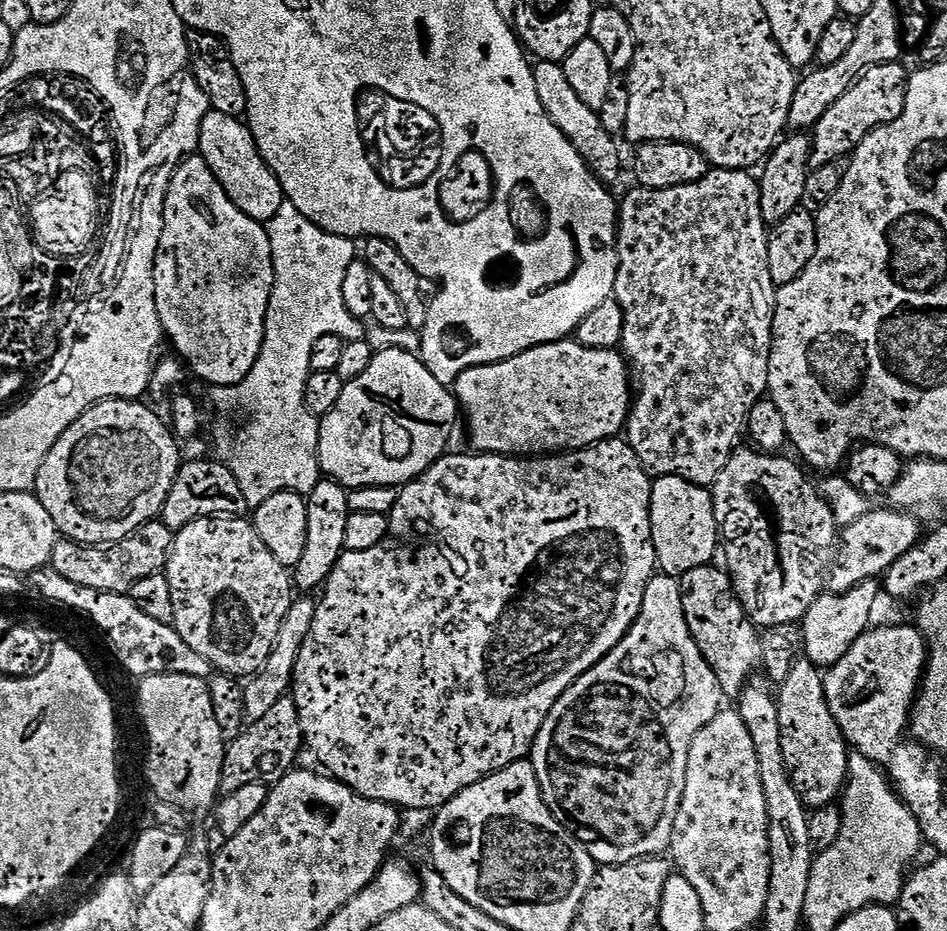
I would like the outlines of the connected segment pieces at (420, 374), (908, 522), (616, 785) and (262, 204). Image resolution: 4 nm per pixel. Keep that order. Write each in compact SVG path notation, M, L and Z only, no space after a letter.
M402 348L377 351L367 370L345 383L338 406L319 421L319 466L323 475L349 490L403 486L421 476L449 451L448 443L456 428L458 401L443 382L415 351Z
M880 508L877 512L869 510L847 525L848 533L845 536L843 533L842 536L844 561L840 565L839 563L835 565L837 568L832 576L832 584L830 580L833 593L843 594L858 587L859 584L875 581L877 579L875 576L883 577L898 558L902 558L907 551L922 540L920 524L912 517L913 513L892 508Z
M657 574L648 583L648 589L644 595L644 605L640 611L640 617L632 625L628 635L620 641L619 646L596 663L586 674L582 674L570 685L567 690L556 700L555 706L550 710L548 720L544 724L544 732L552 732L552 741L548 744L548 780L552 783L551 799L556 799L555 807L568 815L569 825L577 824L580 827L578 839L585 845L588 853L597 865L607 866L609 864L628 864L632 860L642 860L645 858L656 858L668 848L668 843L672 840L672 831L677 831L678 821L682 813L680 807L684 801L684 791L686 790L686 774L688 773L688 755L692 740L702 726L706 726L721 711L720 704L720 680L716 677L714 669L708 665L709 657L705 649L701 648L699 640L696 639L690 622L684 616L684 593L679 579L672 576Z
M212 114L207 117L206 132L207 135L208 132L212 135L212 141L208 144L209 152L206 152L207 159L213 165L220 164L219 171L226 180L228 175L229 185L241 184L244 187L244 200L239 201L241 212L261 222L270 221L286 203L286 197L284 188L276 177L277 173L269 168L267 160L260 152L260 147L256 145L256 139L252 137L251 127L236 116Z

